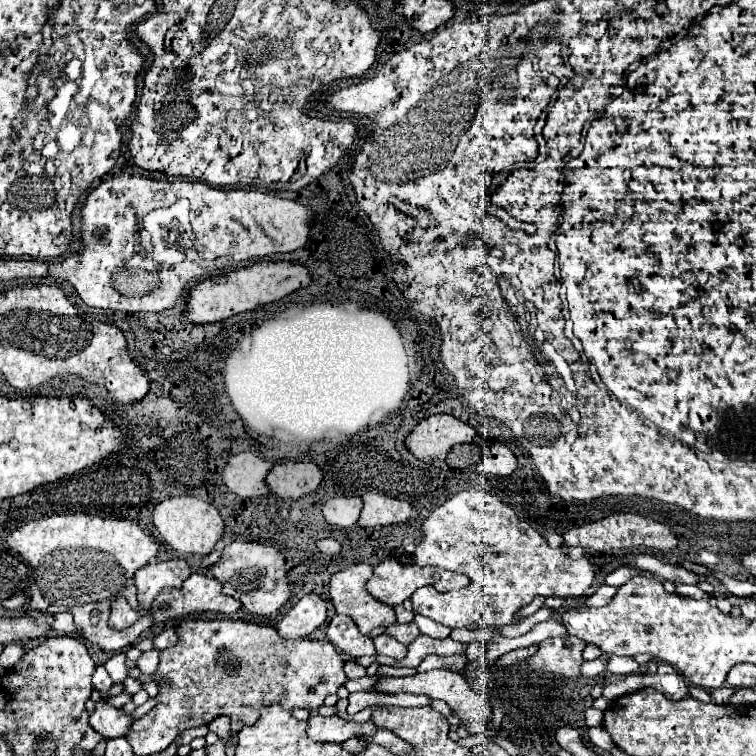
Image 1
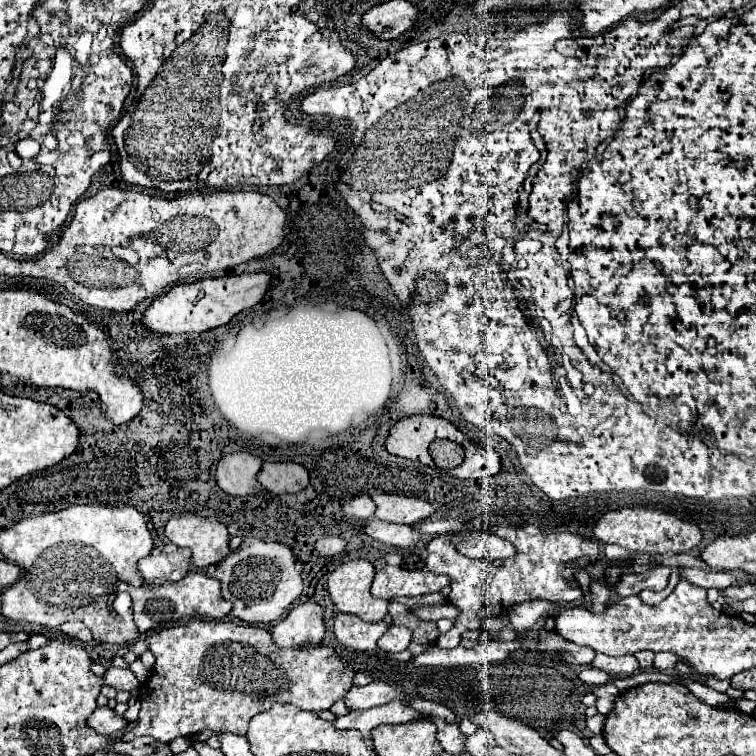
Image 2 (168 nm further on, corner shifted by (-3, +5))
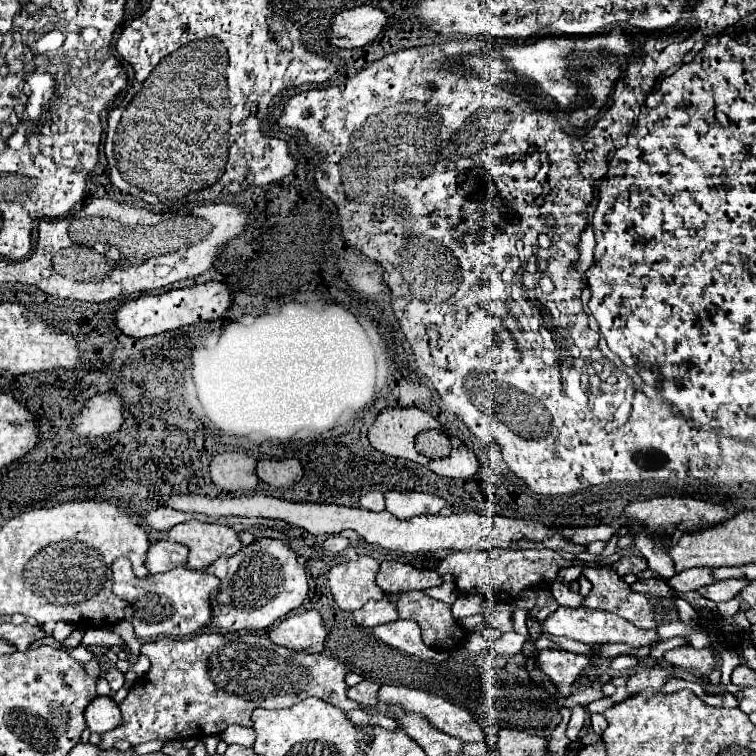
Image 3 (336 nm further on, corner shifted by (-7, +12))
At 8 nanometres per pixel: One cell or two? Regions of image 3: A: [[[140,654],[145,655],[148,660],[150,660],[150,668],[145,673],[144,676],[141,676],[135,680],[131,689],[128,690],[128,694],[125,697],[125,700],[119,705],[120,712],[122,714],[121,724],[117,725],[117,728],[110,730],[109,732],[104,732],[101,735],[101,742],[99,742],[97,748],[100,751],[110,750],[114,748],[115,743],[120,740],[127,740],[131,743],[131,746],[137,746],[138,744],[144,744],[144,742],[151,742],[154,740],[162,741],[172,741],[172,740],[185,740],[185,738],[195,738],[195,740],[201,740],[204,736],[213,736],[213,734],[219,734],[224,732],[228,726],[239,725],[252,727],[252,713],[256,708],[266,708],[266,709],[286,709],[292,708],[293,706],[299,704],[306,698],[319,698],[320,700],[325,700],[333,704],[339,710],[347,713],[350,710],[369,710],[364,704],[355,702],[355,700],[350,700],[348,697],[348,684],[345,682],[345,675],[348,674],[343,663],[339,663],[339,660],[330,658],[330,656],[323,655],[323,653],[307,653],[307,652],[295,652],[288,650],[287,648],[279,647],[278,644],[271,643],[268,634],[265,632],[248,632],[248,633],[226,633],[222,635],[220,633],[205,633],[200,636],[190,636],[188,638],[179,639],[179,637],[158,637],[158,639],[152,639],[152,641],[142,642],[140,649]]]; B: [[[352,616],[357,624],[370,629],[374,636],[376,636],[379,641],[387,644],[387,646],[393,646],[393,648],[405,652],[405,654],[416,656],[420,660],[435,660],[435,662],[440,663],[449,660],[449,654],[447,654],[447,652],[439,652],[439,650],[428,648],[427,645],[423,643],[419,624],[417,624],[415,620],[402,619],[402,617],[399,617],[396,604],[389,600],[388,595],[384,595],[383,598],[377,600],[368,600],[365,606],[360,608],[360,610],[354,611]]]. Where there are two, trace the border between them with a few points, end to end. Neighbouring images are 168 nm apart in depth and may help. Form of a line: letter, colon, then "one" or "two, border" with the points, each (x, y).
A: one
B: two, border (400, 617), (386, 623), (379, 623), (371, 630)

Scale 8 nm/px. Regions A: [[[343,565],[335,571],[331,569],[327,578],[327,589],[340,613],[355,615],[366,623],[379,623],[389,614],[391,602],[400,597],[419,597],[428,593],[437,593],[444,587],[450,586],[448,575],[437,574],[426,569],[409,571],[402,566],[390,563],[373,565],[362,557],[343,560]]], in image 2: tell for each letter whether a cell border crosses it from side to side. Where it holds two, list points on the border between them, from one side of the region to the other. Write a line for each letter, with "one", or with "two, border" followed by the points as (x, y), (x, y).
A: two, border (373, 565), (374, 573), (371, 578), (369, 591), (374, 596), (387, 598), (392, 601)

